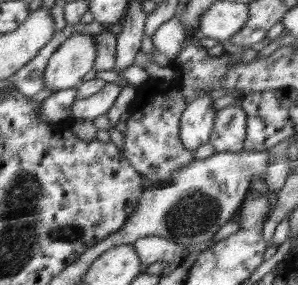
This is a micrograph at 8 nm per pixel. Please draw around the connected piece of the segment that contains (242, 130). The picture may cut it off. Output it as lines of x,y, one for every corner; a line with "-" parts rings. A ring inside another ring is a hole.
238,100
235,105
218,111
209,142
215,148
215,152
243,150
249,117
240,105

